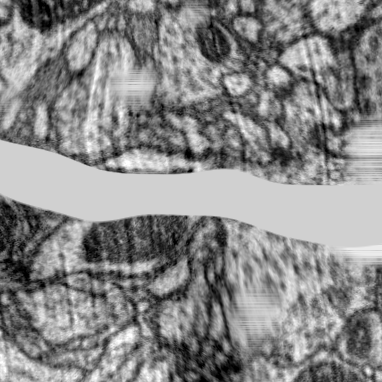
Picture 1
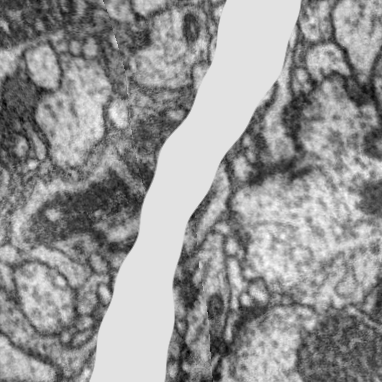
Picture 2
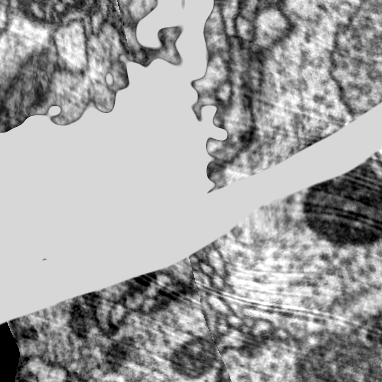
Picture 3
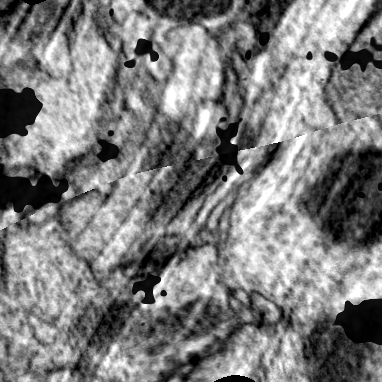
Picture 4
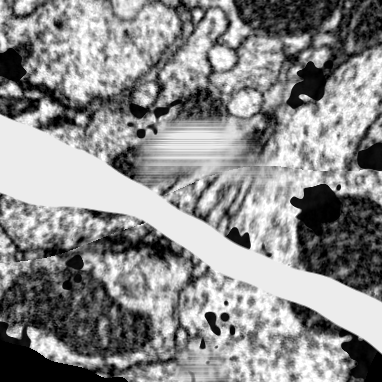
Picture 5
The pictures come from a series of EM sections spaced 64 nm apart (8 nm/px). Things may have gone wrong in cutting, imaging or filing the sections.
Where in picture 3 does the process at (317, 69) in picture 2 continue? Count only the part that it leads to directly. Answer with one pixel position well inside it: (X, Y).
(270, 24)

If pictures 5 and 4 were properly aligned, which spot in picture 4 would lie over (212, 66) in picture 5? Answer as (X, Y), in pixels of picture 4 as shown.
(156, 79)

